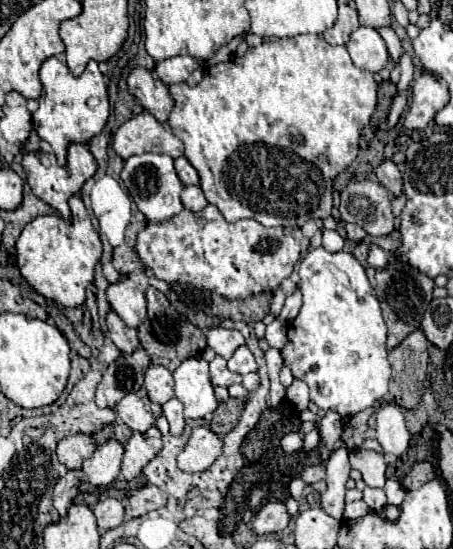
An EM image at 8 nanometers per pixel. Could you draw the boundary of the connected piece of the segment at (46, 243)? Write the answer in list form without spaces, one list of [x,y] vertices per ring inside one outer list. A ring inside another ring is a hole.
[[[72,195],[70,209],[74,225],[64,221],[58,213],[40,215],[28,223],[16,241],[16,261],[22,277],[40,295],[64,307],[78,307],[86,299],[88,283],[94,281],[94,265],[102,255],[102,243],[78,195]],[[74,229],[82,229],[82,235],[78,235]]]

